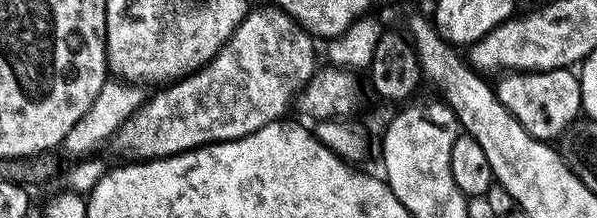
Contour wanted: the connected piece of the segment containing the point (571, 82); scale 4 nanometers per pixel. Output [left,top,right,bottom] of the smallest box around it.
[495,68,581,142]

